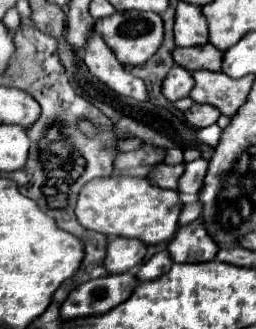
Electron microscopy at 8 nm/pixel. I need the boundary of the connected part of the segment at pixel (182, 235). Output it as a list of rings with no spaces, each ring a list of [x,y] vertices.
[[[201,220],[181,226],[167,246],[173,262],[209,262],[215,258],[219,246],[213,244]]]

